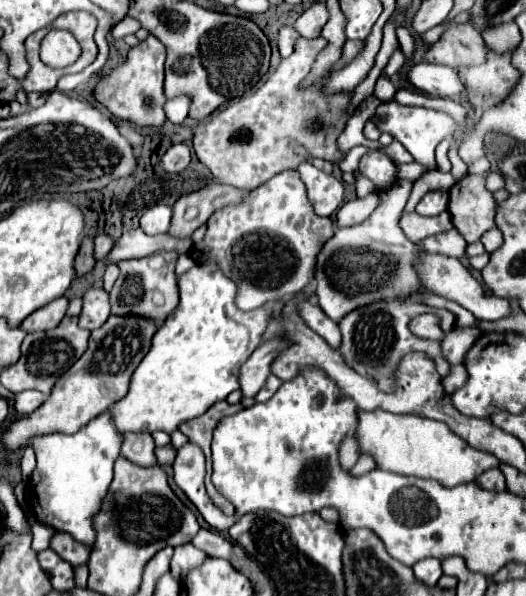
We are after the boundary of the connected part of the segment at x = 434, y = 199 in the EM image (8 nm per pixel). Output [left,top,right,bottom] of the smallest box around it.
[416,192,448,216]

